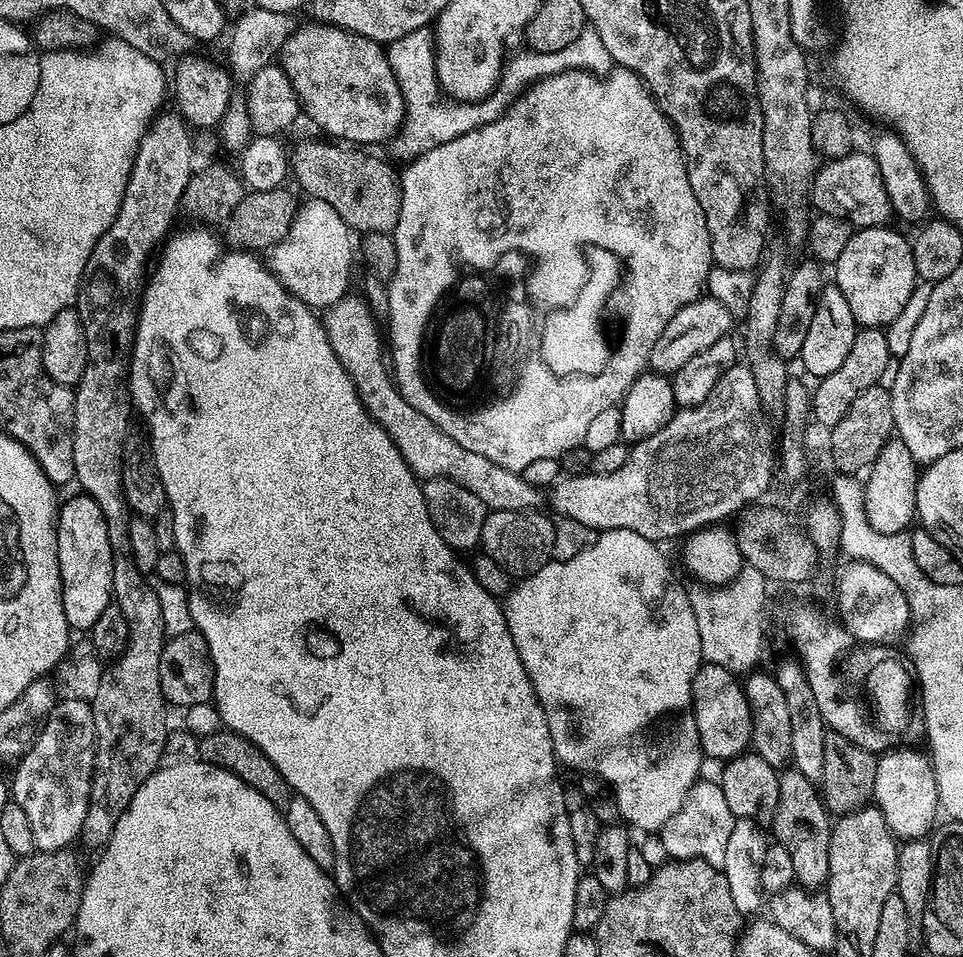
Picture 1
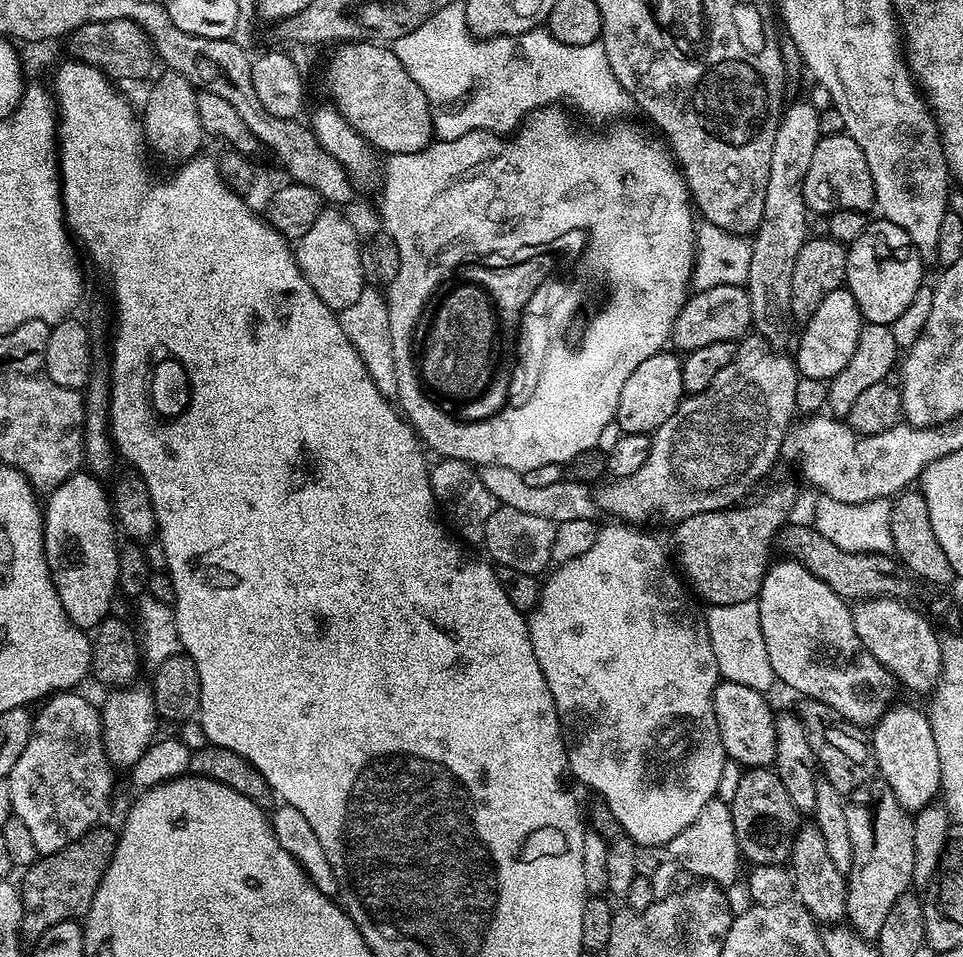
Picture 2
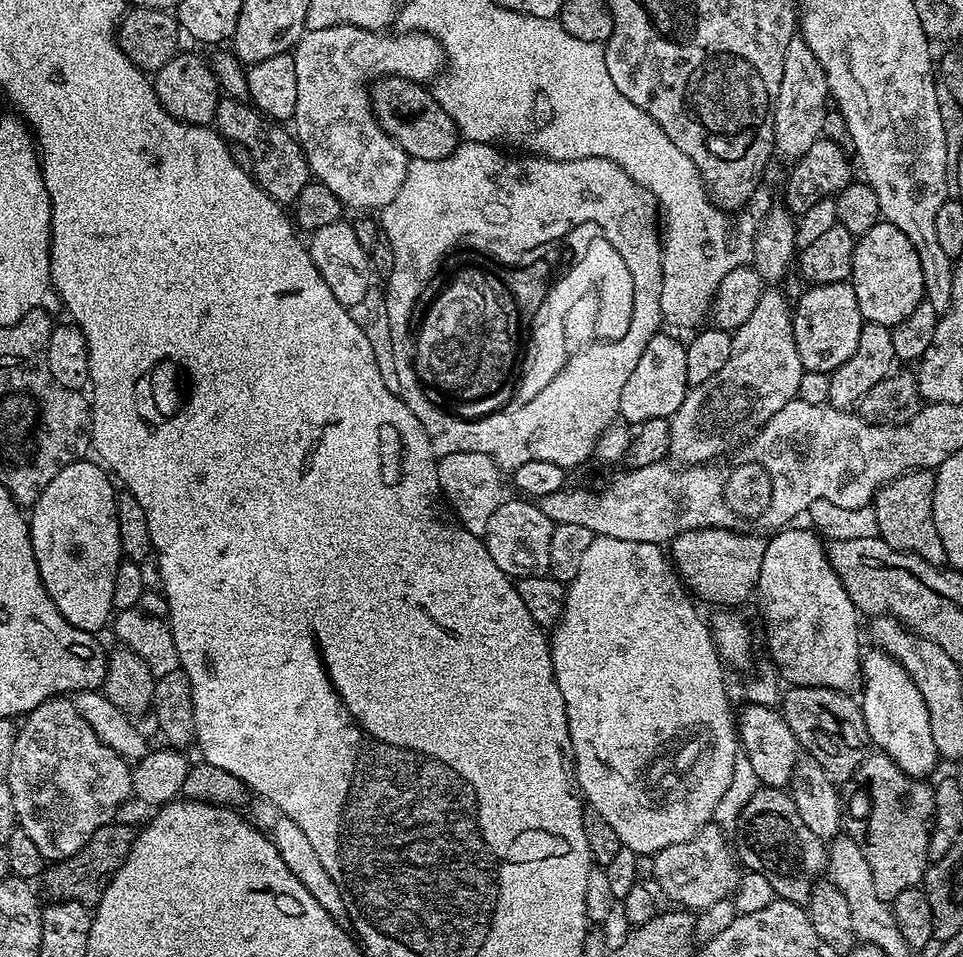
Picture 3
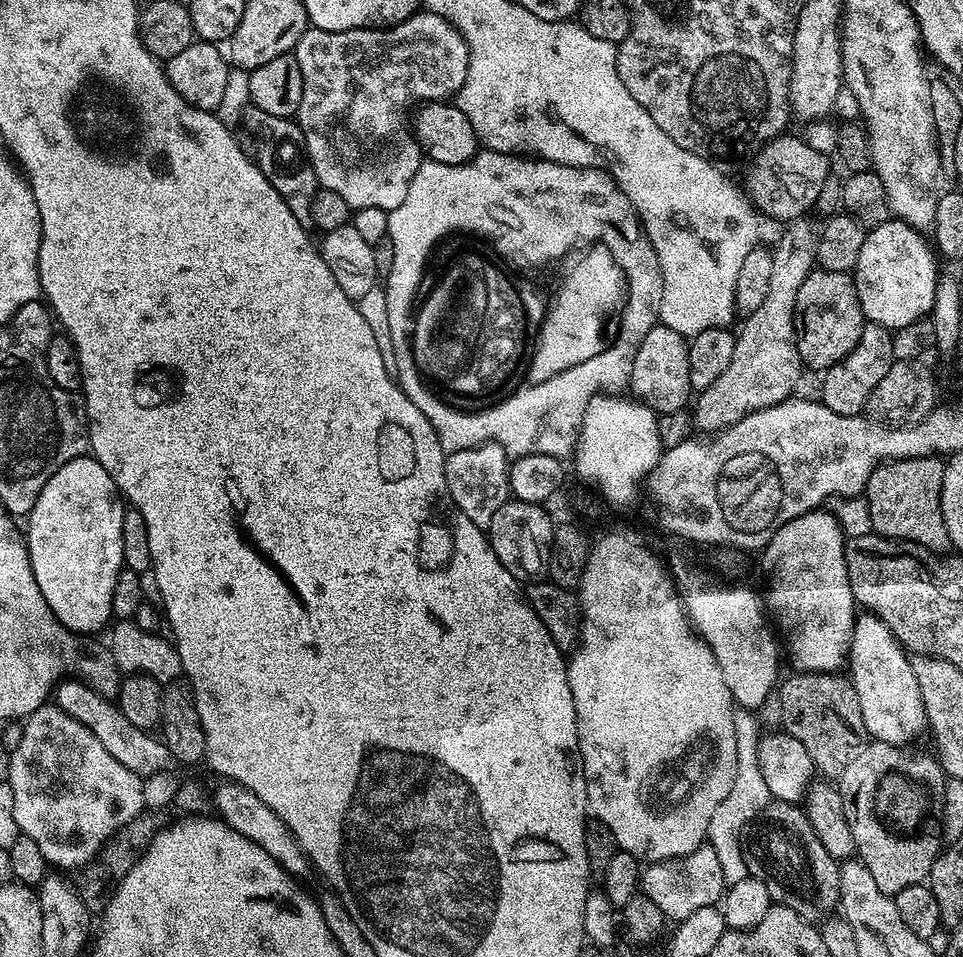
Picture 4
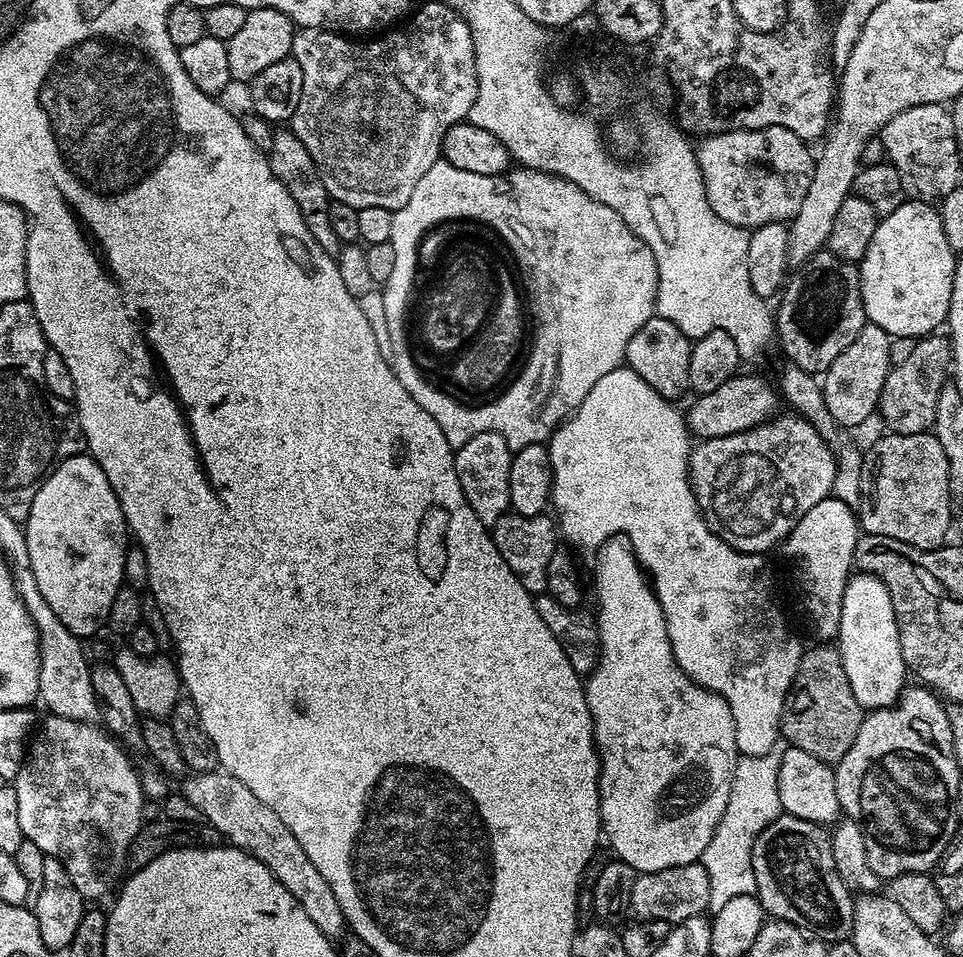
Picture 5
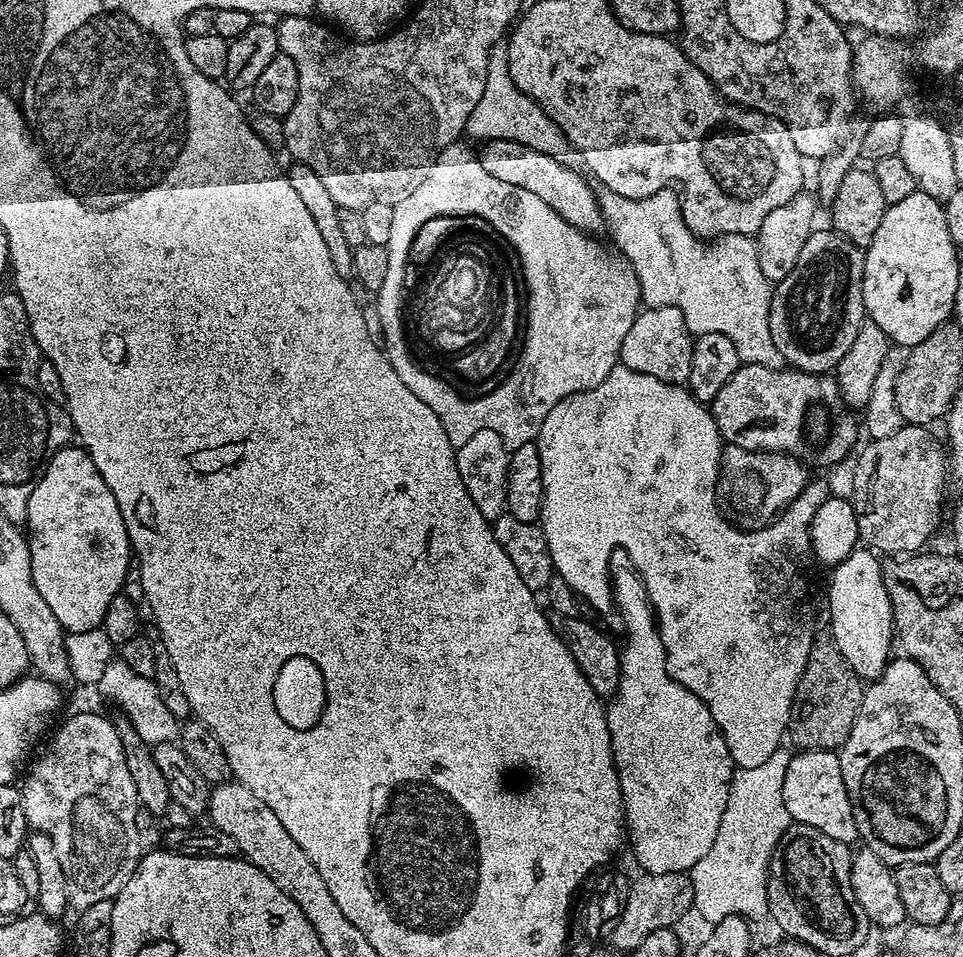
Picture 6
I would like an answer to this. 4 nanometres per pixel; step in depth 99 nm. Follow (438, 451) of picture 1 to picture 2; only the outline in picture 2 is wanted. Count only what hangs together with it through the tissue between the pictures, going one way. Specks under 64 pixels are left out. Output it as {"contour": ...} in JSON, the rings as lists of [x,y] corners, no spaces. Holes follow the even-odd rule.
{"contour":[[[493,464],[481,467],[479,474],[482,482],[486,482],[486,490],[494,494],[497,505],[522,510],[522,514],[535,514],[538,518],[546,518],[555,525],[570,522],[573,518],[597,519],[598,500],[589,485],[561,478],[558,482],[554,482],[554,486],[530,486],[526,483],[524,473]]]}

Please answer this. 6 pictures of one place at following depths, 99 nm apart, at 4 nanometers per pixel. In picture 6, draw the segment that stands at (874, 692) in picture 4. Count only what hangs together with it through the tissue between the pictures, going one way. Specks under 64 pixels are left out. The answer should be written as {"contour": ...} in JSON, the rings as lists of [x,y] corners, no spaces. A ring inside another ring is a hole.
{"contour":[[[857,546],[845,560],[836,564],[831,572],[832,577],[828,580],[828,620],[832,623],[831,639],[836,641],[838,650],[842,650],[842,658],[850,662],[854,674],[860,677],[861,681],[877,680],[884,673],[884,668],[887,667],[893,655],[892,644],[894,648],[892,603],[888,597],[888,588],[884,584],[881,557],[867,547]]]}

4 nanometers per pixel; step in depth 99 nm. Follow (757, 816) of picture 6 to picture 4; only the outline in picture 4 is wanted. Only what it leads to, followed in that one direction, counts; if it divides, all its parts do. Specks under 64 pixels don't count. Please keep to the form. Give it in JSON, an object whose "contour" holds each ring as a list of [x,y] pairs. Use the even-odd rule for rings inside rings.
{"contour":[[[735,709],[734,734],[738,742],[738,774],[734,774],[734,786],[730,786],[730,794],[726,794],[726,798],[722,798],[721,804],[718,805],[718,810],[714,810],[714,818],[710,818],[706,837],[714,854],[718,854],[718,866],[722,866],[722,878],[728,886],[749,877],[744,861],[742,837],[748,825],[772,800],[770,790],[766,786],[766,777],[762,775],[762,766],[758,762],[762,728],[757,717],[749,709]]]}

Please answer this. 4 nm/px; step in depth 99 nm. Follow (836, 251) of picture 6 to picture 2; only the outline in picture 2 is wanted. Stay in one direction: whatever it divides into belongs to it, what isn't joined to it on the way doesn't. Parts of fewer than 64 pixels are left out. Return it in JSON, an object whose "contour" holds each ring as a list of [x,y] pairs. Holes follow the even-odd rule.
{"contour":[[[848,287],[834,290],[834,294],[826,294],[818,310],[814,310],[812,317],[803,325],[800,345],[794,351],[797,373],[806,379],[833,380],[838,370],[844,369],[846,362],[850,362],[854,346],[858,346],[858,334],[865,323],[858,302],[854,302],[854,294],[850,294]]]}

